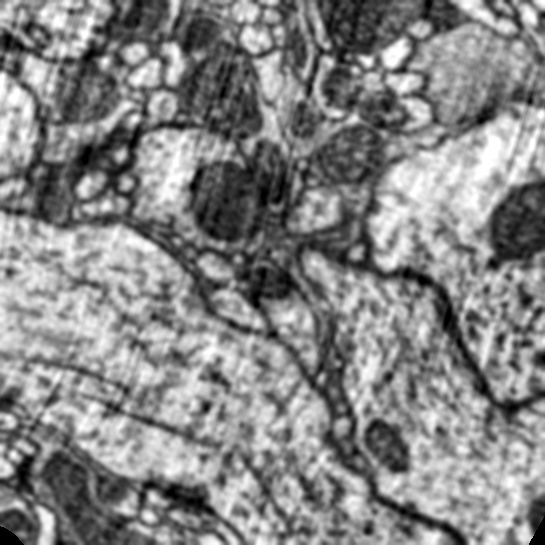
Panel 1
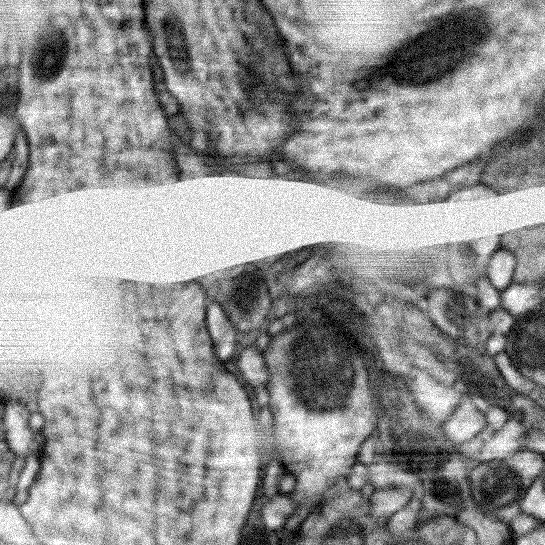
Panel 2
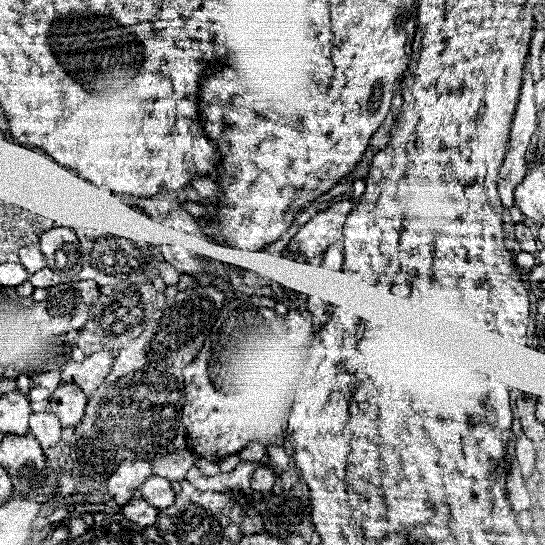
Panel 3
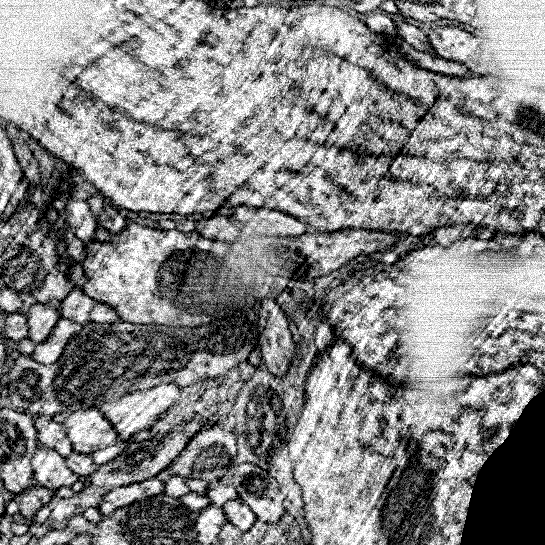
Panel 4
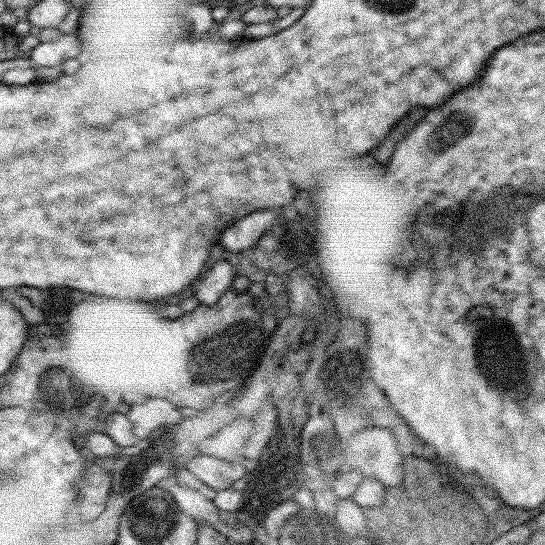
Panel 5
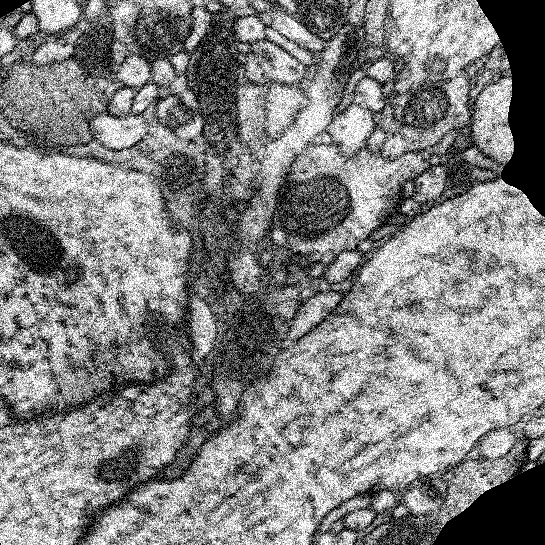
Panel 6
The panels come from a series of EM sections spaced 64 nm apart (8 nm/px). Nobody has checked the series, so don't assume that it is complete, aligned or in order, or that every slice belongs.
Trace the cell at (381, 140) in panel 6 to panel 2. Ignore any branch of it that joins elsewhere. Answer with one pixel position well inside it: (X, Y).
(361, 475)

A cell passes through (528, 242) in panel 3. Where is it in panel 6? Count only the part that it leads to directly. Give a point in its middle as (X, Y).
(358, 518)

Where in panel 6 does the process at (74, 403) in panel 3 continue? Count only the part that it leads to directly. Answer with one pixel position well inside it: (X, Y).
(270, 62)

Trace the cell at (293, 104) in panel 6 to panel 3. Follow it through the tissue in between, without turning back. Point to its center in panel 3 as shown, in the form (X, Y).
(86, 375)

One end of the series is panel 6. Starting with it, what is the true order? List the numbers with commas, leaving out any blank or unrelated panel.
6, 5, 2, 4, 1, 3

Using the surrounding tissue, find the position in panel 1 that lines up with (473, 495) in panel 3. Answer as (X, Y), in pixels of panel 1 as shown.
(0, 363)

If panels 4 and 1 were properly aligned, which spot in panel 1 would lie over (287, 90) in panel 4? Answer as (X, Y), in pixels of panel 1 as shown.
(136, 401)

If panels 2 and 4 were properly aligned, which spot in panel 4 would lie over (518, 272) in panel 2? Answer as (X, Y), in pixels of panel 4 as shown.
(233, 528)

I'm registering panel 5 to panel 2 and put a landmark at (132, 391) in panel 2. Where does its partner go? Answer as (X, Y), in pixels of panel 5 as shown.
(151, 148)

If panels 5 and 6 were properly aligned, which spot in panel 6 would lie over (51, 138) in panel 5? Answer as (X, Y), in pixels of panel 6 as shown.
(543, 351)

